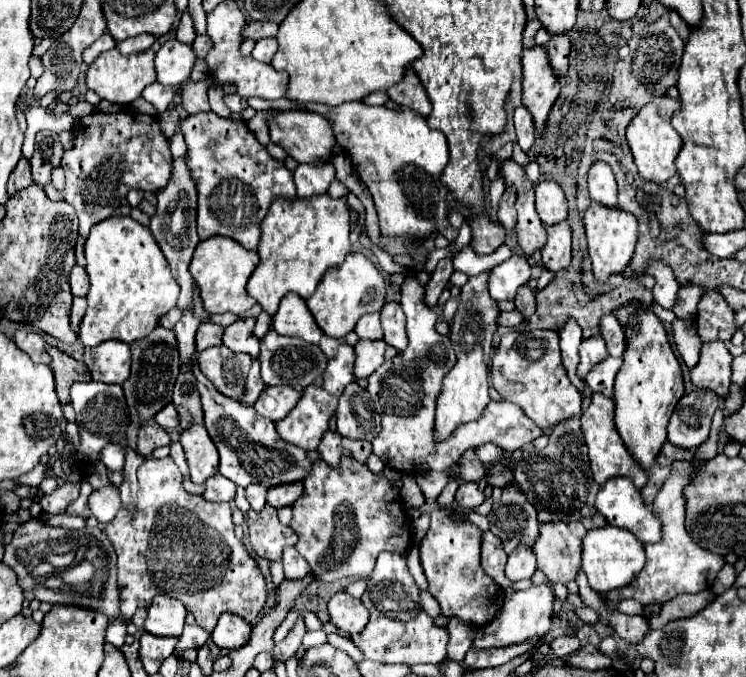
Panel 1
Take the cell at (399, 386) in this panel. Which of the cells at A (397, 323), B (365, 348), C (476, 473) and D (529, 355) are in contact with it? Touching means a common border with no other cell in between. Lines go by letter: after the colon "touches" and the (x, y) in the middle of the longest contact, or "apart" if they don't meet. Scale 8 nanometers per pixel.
A: touches (405, 327)
B: touches (375, 369)
C: touches (461, 456)
D: touches (524, 413)

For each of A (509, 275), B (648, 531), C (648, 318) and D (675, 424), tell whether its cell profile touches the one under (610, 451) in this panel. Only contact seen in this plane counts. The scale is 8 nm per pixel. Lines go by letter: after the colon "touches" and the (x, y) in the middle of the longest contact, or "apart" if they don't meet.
A: apart
B: touches (622, 476)
C: touches (621, 437)
D: apart

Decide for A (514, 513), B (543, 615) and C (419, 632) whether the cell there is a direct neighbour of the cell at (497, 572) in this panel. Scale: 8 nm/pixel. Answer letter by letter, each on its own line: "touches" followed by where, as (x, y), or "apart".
A: touches (499, 539)
B: touches (523, 589)
C: apart

